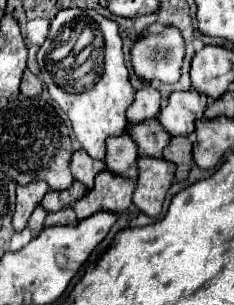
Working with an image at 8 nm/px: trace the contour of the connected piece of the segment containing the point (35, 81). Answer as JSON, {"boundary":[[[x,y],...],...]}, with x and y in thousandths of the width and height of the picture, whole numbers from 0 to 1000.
{"boundary":[[[111,226],[111,233],[103,233],[103,252],[94,252],[85,305],[94,305],[103,318],[154,318],[154,311],[171,311],[171,298],[179,298],[171,259],[162,259],[145,239],[128,239],[128,233]]]}

